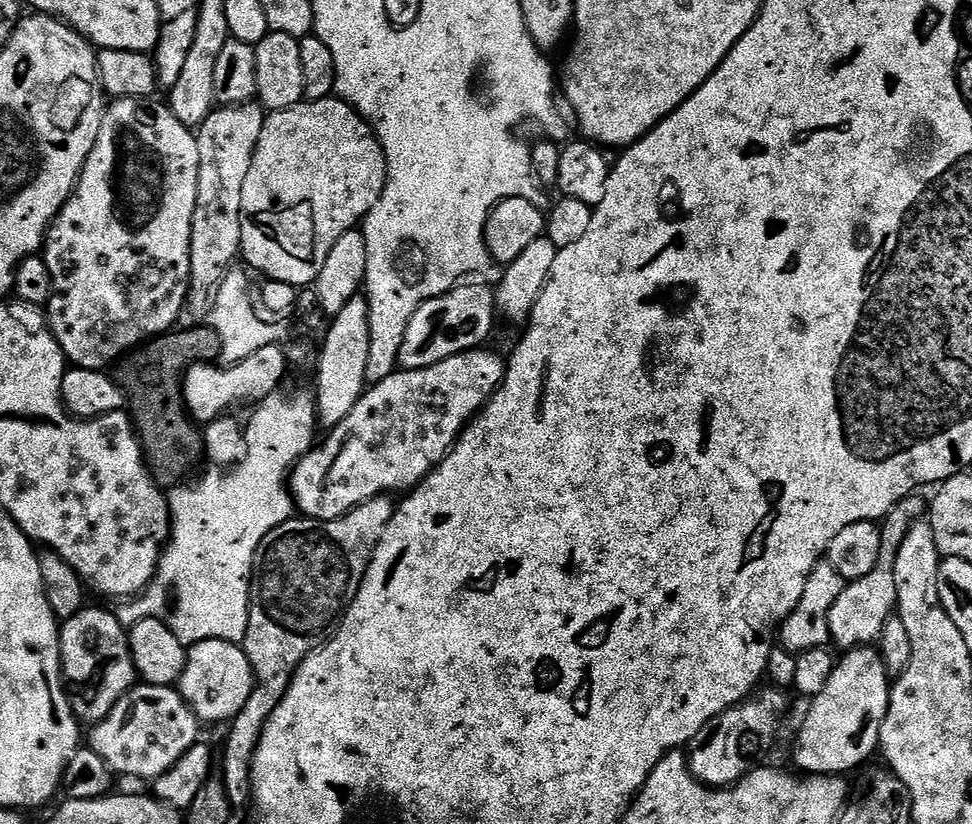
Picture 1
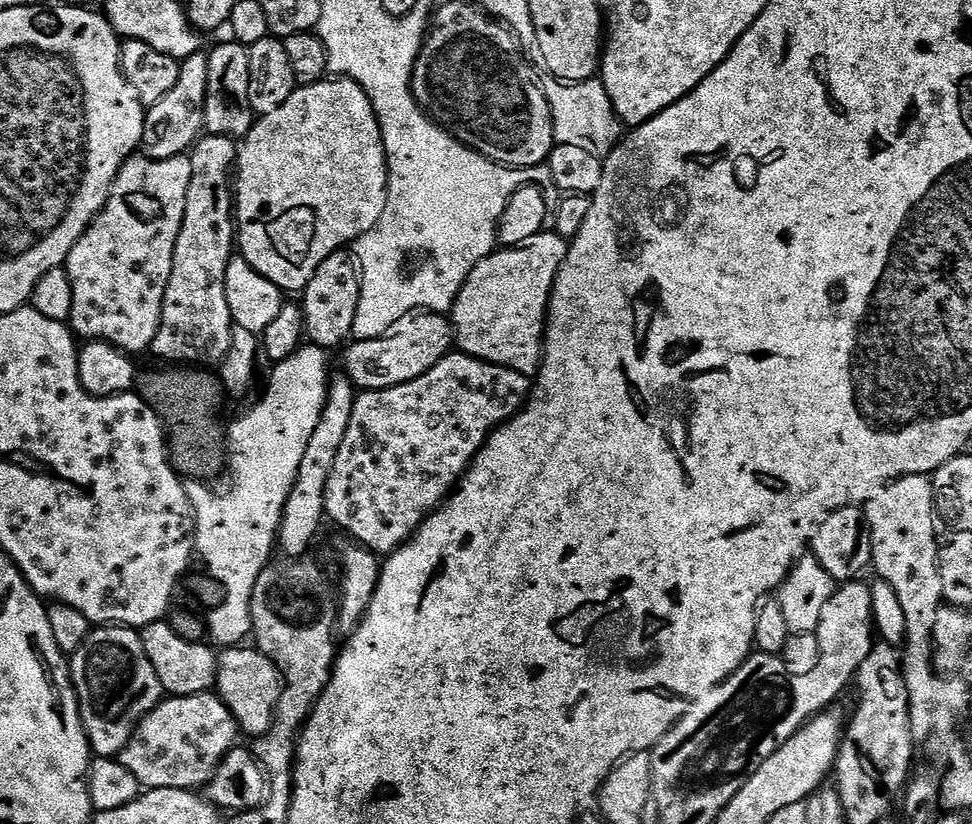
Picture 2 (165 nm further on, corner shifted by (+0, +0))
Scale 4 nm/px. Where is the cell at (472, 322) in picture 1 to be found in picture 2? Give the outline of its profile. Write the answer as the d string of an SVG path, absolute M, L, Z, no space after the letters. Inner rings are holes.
M421 311L402 317L387 336L356 340L349 343L347 348L343 371L357 389L393 388L426 374L426 370L433 368L440 359L453 351L452 322L447 315Z

